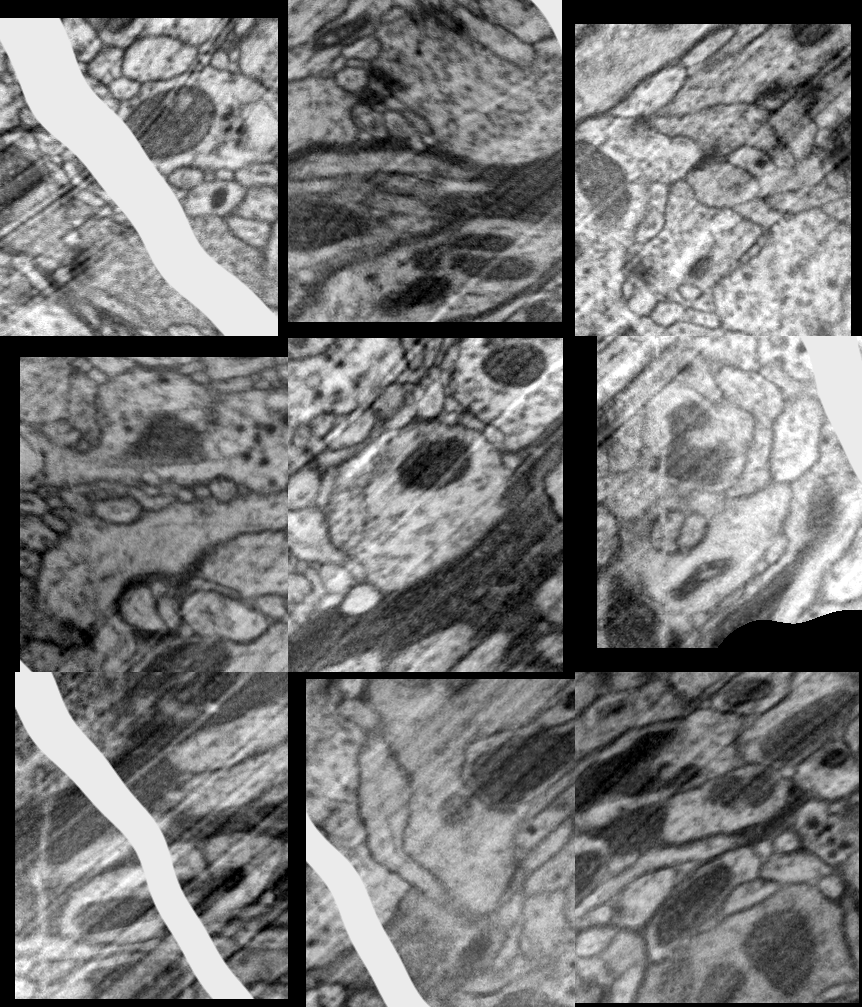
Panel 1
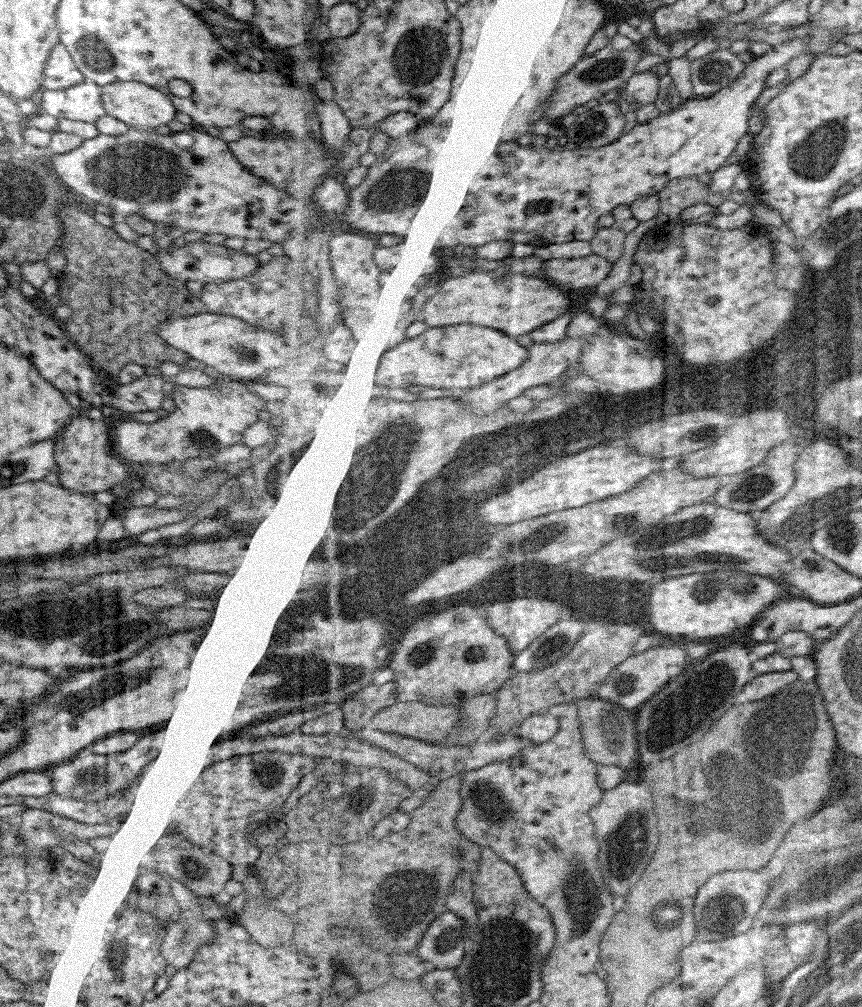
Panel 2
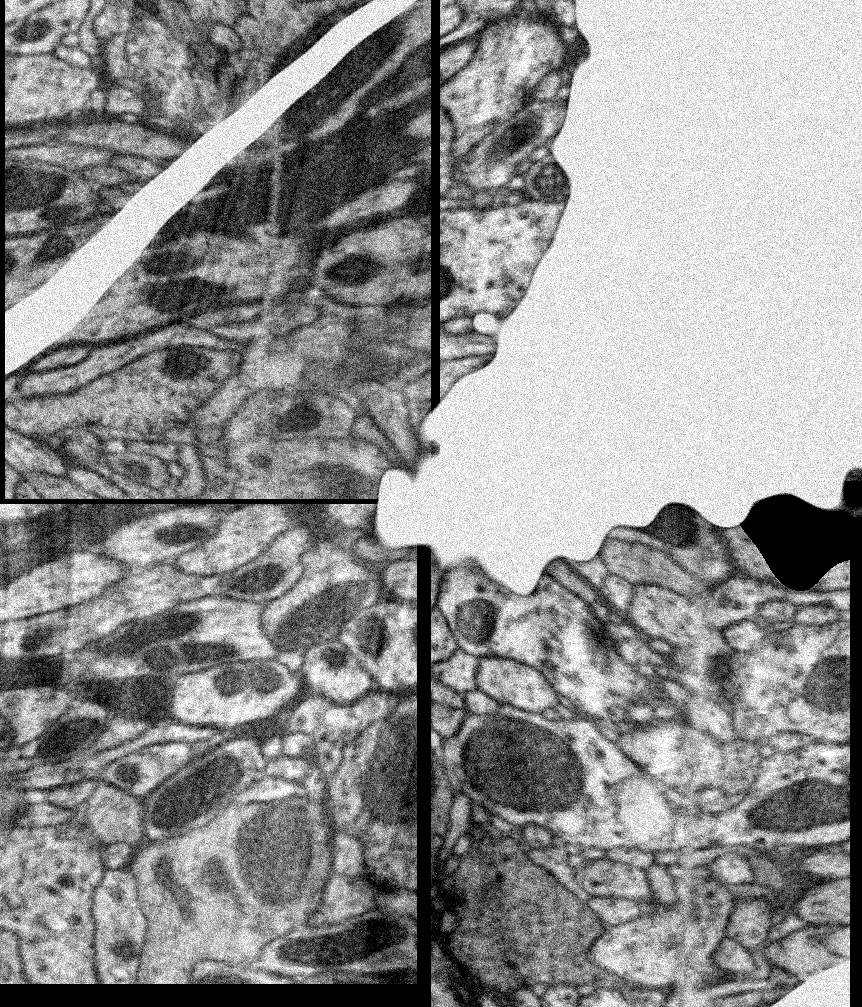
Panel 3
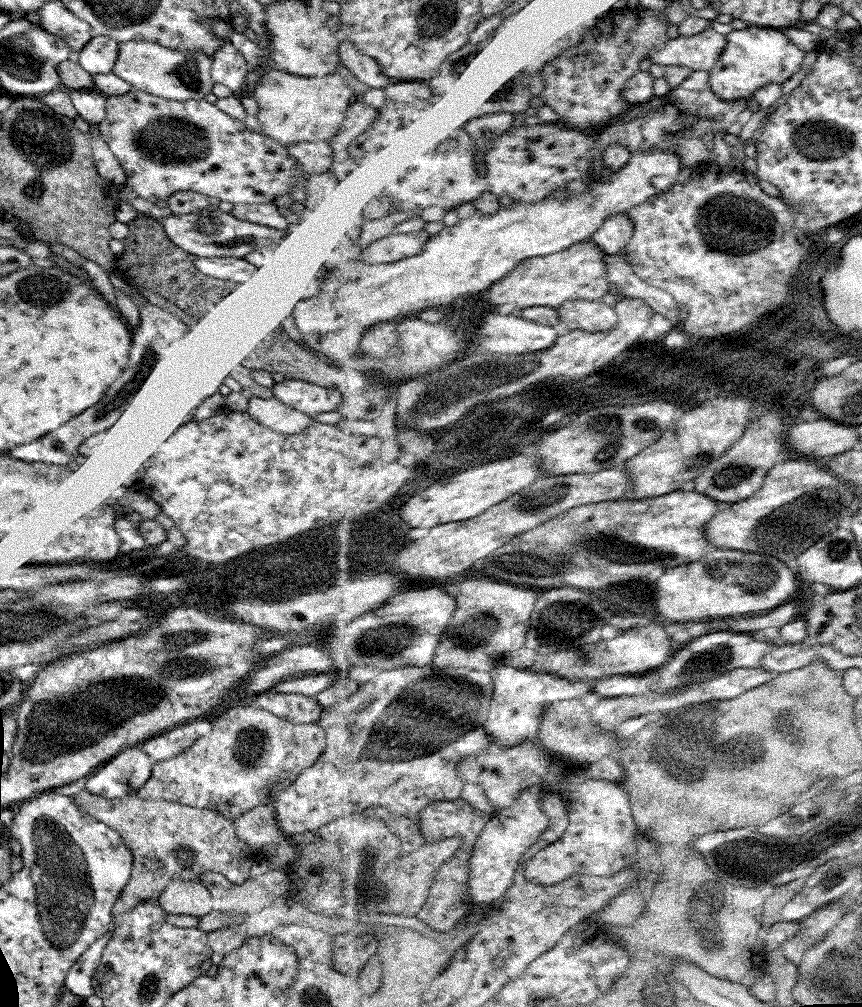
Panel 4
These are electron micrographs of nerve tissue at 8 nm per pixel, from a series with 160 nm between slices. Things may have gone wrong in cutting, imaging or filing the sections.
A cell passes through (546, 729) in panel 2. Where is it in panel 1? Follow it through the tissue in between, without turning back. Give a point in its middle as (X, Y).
(589, 943)

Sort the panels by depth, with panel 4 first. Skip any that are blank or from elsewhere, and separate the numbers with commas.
4, 1, 3, 2

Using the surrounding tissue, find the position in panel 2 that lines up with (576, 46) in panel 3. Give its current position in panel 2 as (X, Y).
(625, 0)

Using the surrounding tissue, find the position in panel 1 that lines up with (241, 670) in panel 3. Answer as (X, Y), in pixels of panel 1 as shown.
(743, 780)

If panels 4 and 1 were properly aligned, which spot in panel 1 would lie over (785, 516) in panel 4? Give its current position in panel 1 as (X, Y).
(781, 731)

